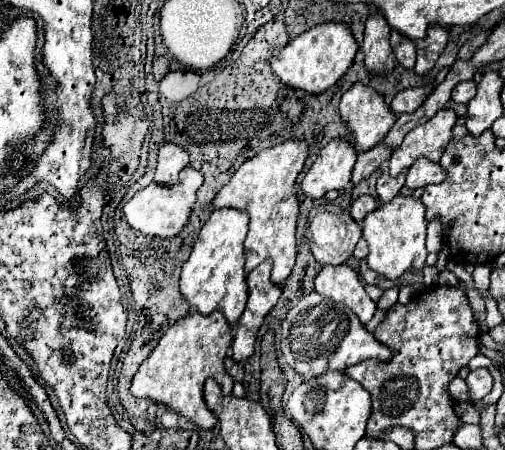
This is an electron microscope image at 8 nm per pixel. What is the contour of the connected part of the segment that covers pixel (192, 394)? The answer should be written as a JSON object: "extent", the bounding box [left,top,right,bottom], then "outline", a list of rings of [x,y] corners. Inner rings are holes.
{"extent":[130,312,234,430],"outline":[[[192,312],[170,326],[168,332],[160,338],[158,346],[138,368],[130,386],[130,394],[134,398],[148,398],[156,404],[164,404],[194,422],[196,426],[212,430],[216,426],[216,418],[212,412],[208,412],[204,404],[202,386],[206,378],[212,378],[222,386],[222,394],[232,394],[234,382],[224,370],[224,356],[230,344],[232,328],[228,326],[222,312],[214,312],[208,316]]]}

